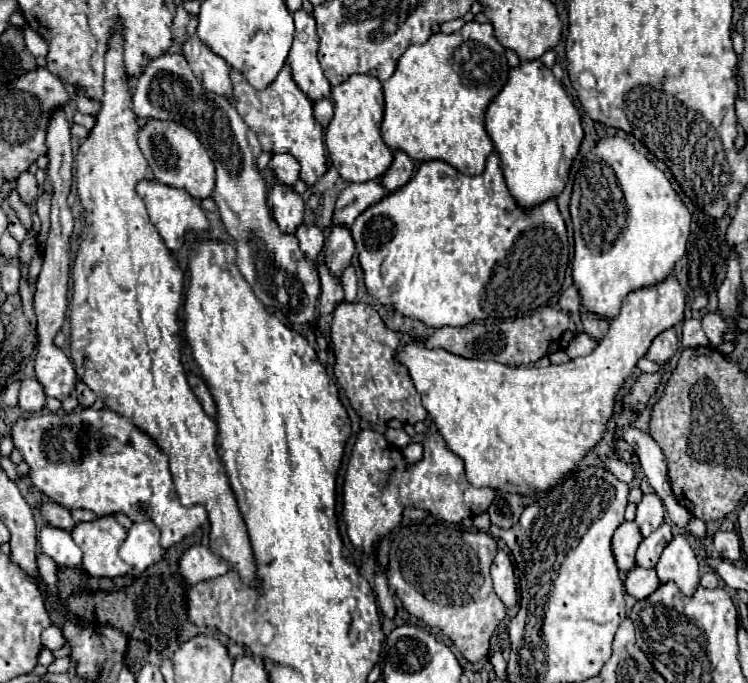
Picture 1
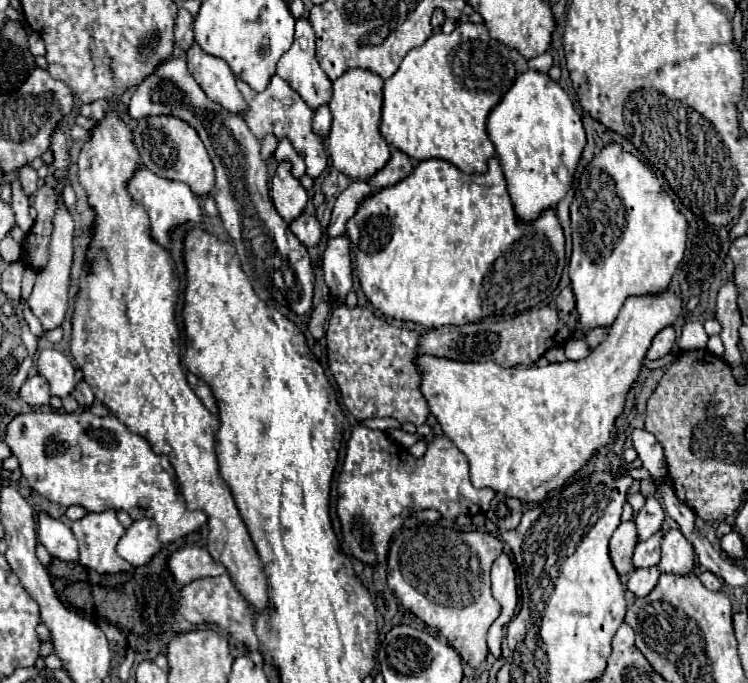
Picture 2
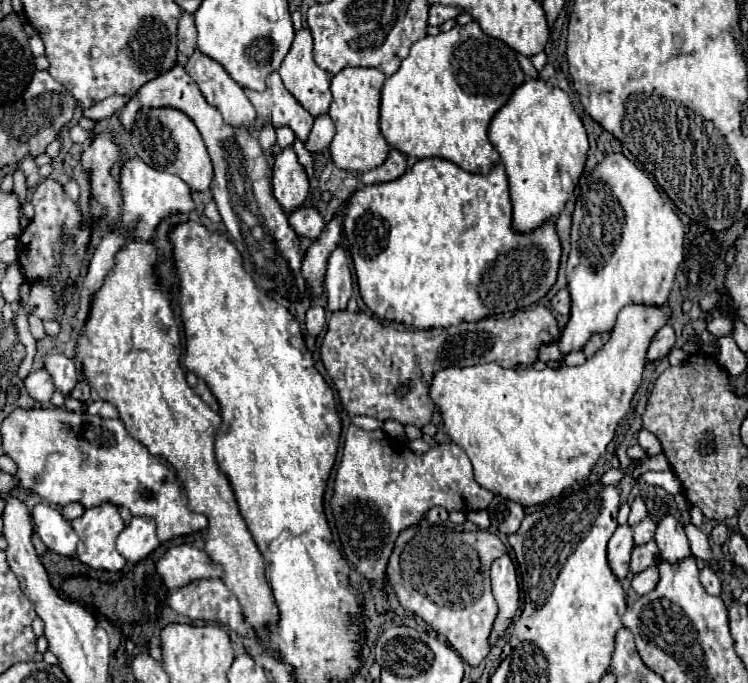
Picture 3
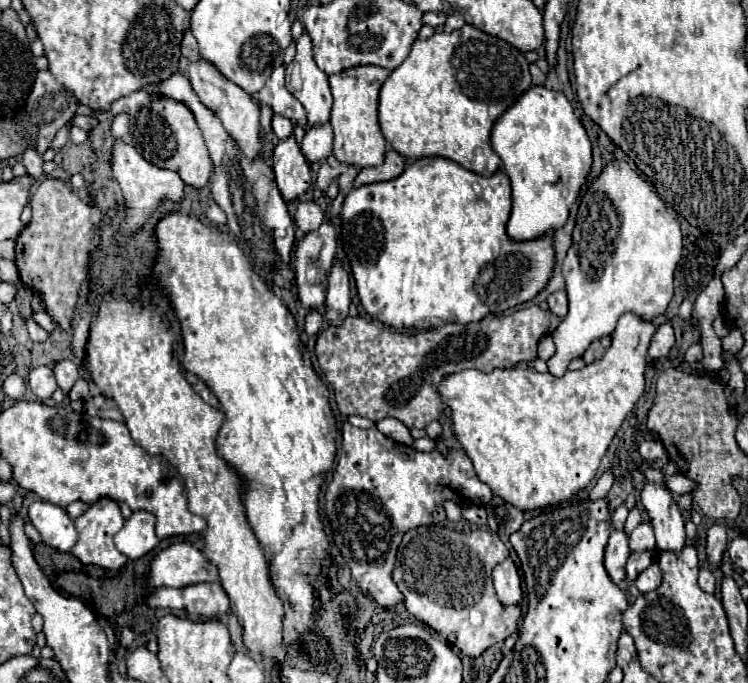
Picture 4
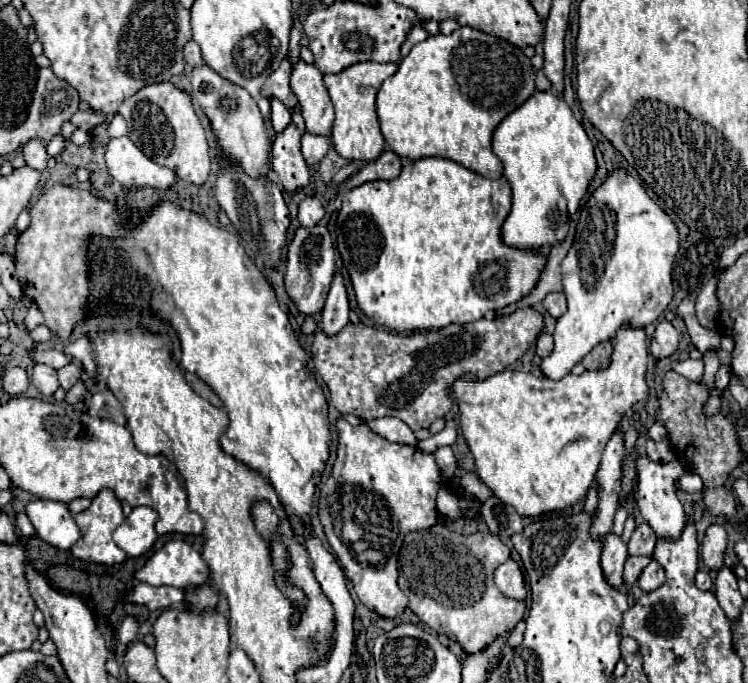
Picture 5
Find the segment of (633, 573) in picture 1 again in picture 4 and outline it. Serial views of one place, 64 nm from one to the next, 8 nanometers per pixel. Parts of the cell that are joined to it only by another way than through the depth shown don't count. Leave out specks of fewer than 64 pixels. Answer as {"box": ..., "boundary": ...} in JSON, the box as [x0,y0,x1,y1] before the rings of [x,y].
{"box":[636,562,662,592],"boundary":[[[654,562],[654,564],[650,564],[638,578],[636,578],[636,588],[640,590],[640,592],[652,592],[652,590],[656,590],[658,586],[660,586],[660,582],[662,582],[662,572],[660,572],[660,568],[658,568],[658,564]]]}

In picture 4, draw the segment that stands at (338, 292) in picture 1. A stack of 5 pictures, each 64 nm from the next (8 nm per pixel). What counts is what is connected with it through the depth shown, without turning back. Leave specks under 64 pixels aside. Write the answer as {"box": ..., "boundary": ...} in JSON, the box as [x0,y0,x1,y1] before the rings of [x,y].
{"box":[304,310,324,336],"boundary":[[[310,310],[310,312],[308,312],[308,316],[306,316],[306,324],[304,324],[306,334],[308,334],[308,336],[318,334],[318,332],[320,332],[320,328],[322,328],[322,322],[324,322],[322,314],[320,314],[320,312],[316,312],[316,310]]]}

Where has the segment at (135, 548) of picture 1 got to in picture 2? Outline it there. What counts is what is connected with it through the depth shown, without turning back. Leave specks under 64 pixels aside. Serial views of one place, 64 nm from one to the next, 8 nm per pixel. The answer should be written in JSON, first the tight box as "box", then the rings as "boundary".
{"box":[116,518,162,566],"boundary":[[[144,518],[144,520],[132,522],[132,526],[120,538],[116,552],[132,566],[144,566],[160,550],[160,546],[162,544],[158,542],[156,522],[150,518]]]}

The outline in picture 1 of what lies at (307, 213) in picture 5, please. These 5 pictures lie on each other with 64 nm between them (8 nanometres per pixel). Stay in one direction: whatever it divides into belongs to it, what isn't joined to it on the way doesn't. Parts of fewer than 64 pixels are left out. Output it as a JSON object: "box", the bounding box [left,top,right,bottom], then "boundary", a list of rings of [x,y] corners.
{"box":[296,224,324,260],"boundary":[[[300,224],[296,228],[296,238],[300,242],[300,248],[314,260],[318,256],[318,252],[324,248],[324,236],[322,236],[322,230],[314,224]]]}

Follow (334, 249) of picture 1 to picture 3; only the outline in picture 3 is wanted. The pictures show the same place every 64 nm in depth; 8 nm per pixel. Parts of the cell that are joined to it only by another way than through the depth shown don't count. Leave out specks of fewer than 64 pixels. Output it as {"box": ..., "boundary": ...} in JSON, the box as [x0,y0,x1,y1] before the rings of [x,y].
{"box":[326,248,352,312],"boundary":[[[336,248],[328,258],[326,294],[328,294],[328,310],[330,312],[346,310],[346,304],[352,296],[352,274],[348,268],[346,252],[342,248]]]}

